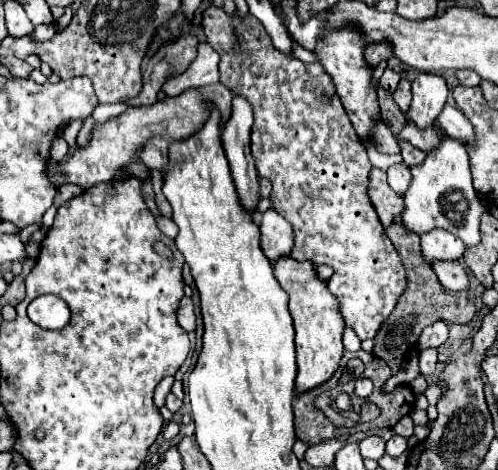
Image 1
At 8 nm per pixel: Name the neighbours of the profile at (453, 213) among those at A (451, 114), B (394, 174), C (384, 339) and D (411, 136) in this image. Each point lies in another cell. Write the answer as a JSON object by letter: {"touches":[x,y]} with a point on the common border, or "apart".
{"A":{"touches":[454,138]},"B":{"touches":[410,182]},"C":{"touches":[411,231]},"D":{"touches":[437,145]}}

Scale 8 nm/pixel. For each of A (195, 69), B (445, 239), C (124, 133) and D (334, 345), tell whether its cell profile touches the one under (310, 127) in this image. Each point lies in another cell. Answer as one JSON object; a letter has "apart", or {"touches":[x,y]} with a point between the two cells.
{"A":{"touches":[218,57]},"B":"apart","C":{"touches":[227,87]},"D":{"touches":[337,304]}}

